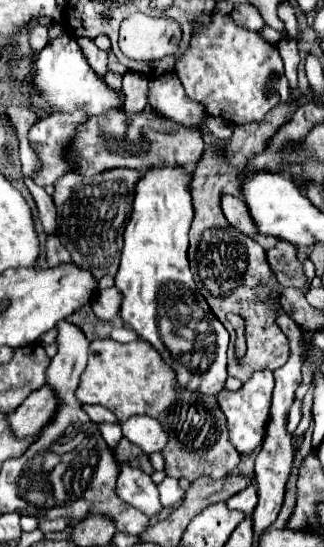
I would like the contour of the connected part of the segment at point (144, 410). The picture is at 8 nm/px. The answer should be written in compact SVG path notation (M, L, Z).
M114 339L92 341L88 367L80 377L76 399L86 405L102 405L110 409L120 423L132 415L150 415L158 419L168 433L168 443L162 449L168 477L194 481L208 475L220 479L240 461L238 451L234 451L234 445L228 439L226 415L222 415L216 397L198 395L198 391L180 387L174 379L174 371L170 371L170 367L162 363L158 351L142 339L132 343L118 343Z

